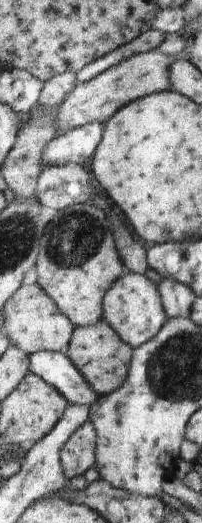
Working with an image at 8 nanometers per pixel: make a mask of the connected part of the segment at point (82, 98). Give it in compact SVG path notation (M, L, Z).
M158 48L139 53L100 72L78 85L66 96L57 111L58 128L78 128L84 124L108 121L131 101L171 89L171 65L179 56L162 53Z

